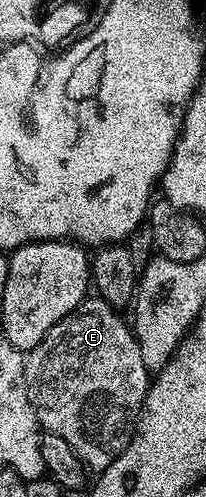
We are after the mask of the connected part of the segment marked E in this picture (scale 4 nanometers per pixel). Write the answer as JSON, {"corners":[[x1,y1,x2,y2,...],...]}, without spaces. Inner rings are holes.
{"corners":[[99,296,85,297,33,350,24,354,24,379,36,421,47,433,62,436,89,471,105,470,132,439,136,420,150,385,150,371,143,363,133,327,119,318,117,307]]}

